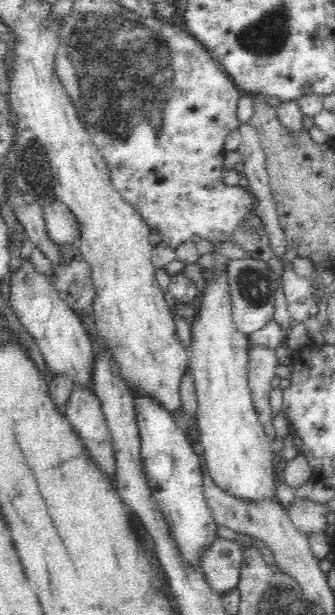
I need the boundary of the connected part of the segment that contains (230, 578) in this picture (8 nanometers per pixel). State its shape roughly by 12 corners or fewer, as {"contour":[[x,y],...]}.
{"contour":[[220,538],[202,555],[201,571],[218,594],[236,588],[242,548]]}

